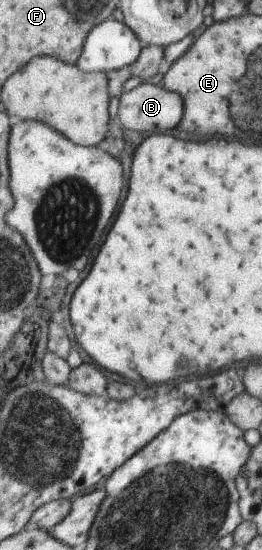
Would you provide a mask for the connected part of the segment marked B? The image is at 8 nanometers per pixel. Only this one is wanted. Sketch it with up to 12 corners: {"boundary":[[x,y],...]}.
{"boundary":[[144,81],[122,95],[118,122],[149,136],[178,128],[181,93]]}

